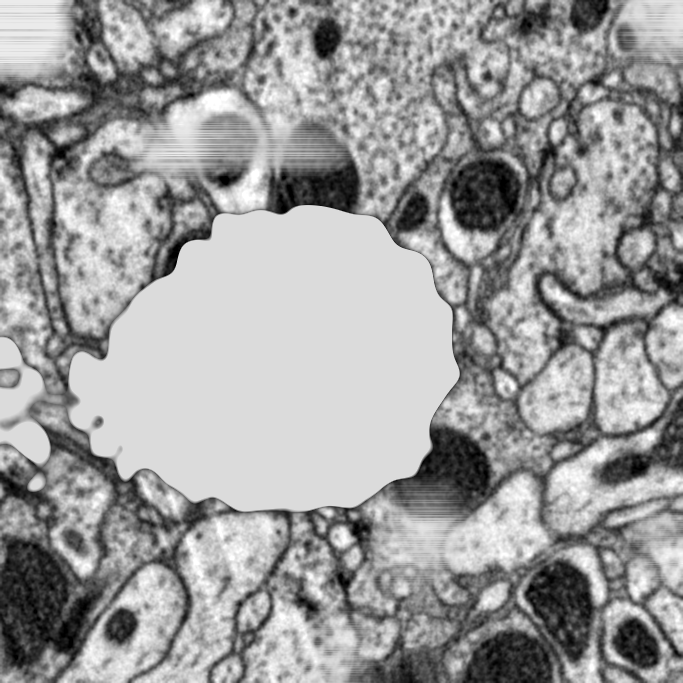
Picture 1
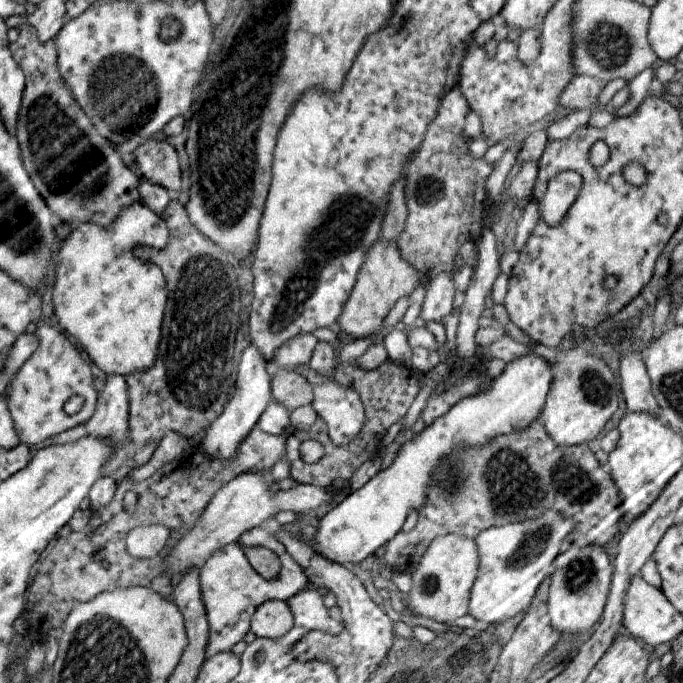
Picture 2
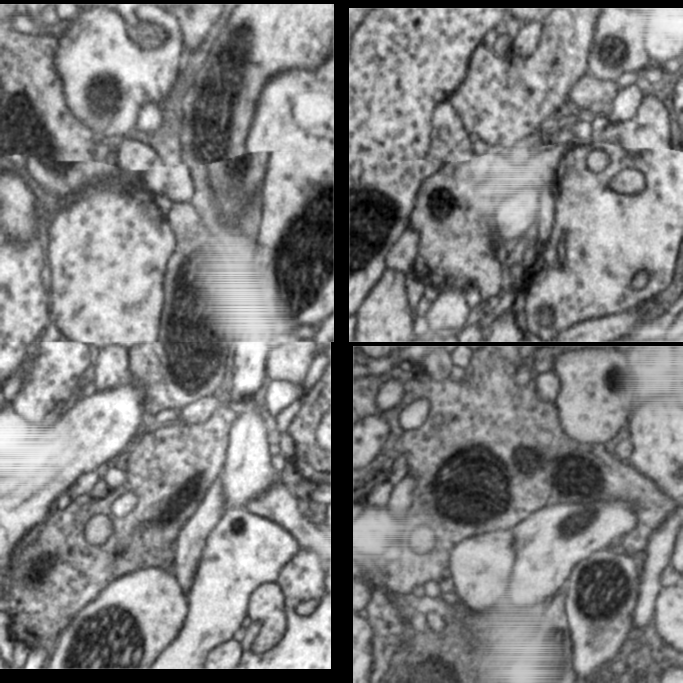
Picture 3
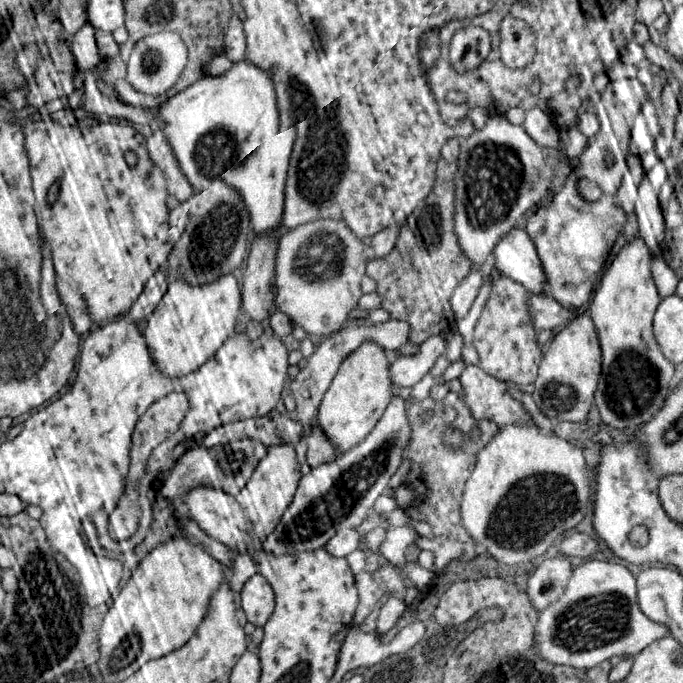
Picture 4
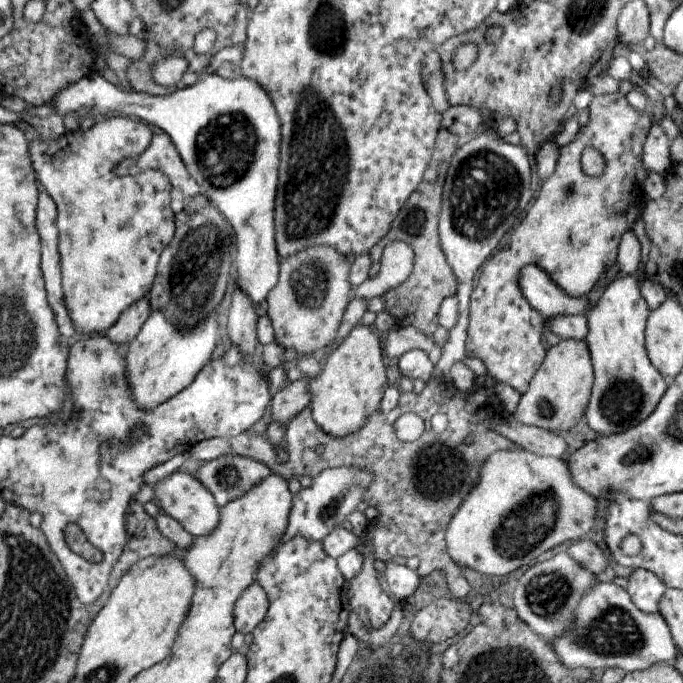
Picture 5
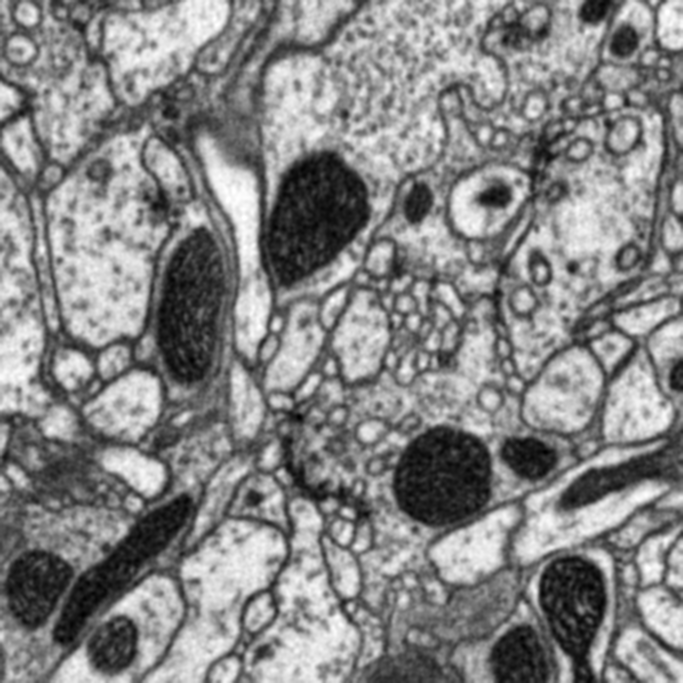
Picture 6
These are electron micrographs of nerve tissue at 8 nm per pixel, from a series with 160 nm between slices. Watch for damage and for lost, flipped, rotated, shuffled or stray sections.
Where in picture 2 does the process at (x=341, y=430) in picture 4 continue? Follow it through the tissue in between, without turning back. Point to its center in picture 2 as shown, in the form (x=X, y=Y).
(x=385, y=277)

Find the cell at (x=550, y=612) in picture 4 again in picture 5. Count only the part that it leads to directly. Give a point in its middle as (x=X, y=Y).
(x=608, y=631)

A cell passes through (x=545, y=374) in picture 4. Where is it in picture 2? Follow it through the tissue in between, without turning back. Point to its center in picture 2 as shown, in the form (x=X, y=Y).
(x=583, y=395)

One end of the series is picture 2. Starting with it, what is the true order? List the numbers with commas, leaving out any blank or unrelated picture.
2, 3, 6, 1, 5, 4

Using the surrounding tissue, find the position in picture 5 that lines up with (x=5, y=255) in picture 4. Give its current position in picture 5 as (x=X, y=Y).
(x=14, y=248)

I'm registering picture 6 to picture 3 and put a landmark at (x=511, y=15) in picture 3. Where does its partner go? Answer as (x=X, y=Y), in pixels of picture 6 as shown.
(x=516, y=8)

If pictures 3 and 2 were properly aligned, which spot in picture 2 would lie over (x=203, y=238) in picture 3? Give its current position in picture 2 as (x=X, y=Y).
(x=199, y=235)

